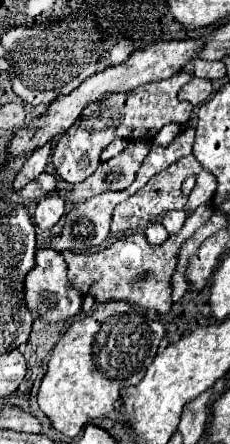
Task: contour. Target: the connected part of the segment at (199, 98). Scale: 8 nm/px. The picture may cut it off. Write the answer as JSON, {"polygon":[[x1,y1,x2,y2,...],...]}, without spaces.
{"polygon":[[194,77,188,85,184,85,178,93,180,101,188,101,192,105,202,105,212,93,212,83,208,79,198,79]]}

